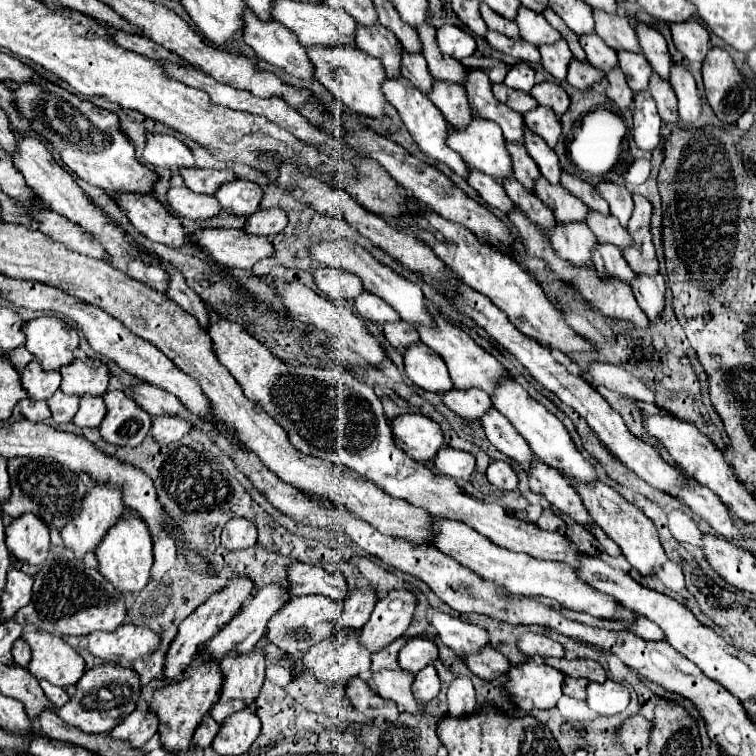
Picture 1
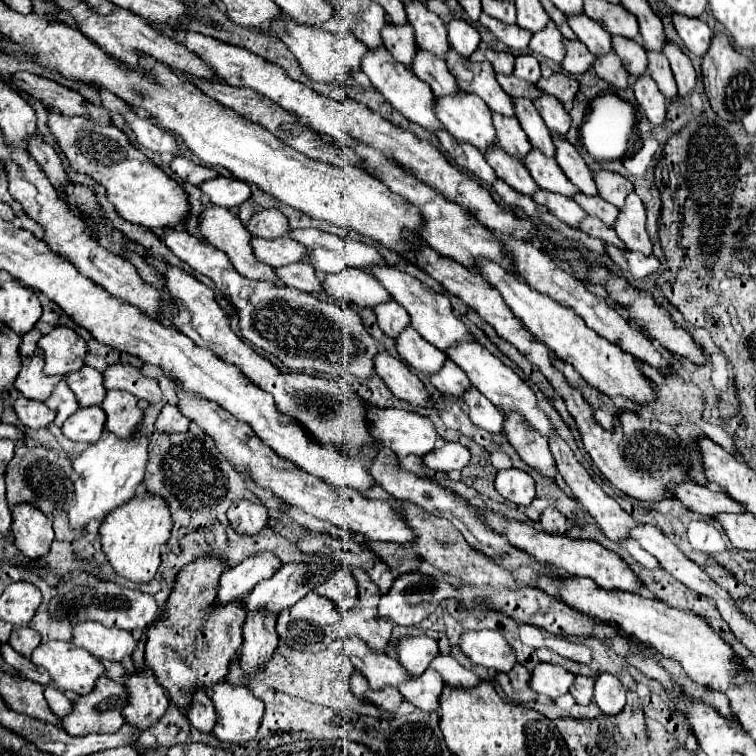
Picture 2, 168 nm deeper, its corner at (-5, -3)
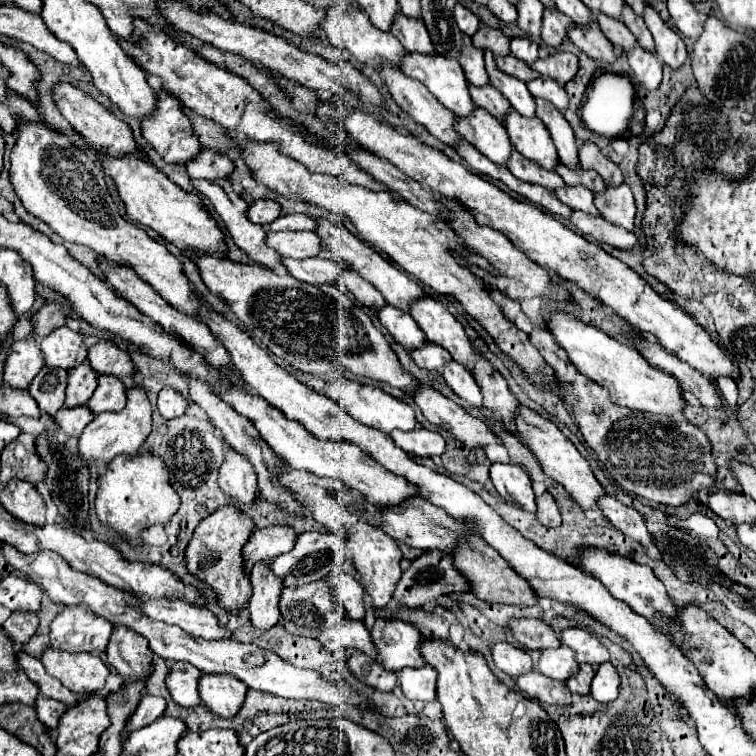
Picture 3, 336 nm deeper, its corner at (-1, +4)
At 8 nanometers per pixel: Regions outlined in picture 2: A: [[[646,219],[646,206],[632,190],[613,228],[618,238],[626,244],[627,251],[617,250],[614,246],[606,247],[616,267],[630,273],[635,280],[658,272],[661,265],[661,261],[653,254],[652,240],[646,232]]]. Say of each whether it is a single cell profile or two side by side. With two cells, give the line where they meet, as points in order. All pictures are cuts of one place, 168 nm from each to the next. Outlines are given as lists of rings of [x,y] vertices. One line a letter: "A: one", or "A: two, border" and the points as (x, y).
A: two, border (627, 251), (636, 251), (646, 255), (653, 254)

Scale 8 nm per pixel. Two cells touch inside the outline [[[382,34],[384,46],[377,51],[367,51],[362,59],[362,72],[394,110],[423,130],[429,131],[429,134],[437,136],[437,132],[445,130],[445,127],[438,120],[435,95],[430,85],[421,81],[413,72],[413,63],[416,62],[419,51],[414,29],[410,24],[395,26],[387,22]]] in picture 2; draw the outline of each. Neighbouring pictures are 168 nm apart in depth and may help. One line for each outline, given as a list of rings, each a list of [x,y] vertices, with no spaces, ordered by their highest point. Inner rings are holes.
[[[387,22],[382,34],[384,47],[392,54],[395,62],[400,62],[407,70],[413,70],[419,47],[412,26],[395,26]]]
[[[383,46],[377,51],[367,51],[365,58],[362,59],[362,72],[369,77],[375,90],[382,94],[390,106],[404,115],[408,121],[418,124],[423,130],[429,131],[429,134],[434,136],[437,136],[437,132],[445,130],[445,127],[438,120],[437,101],[430,85],[421,81],[413,70],[407,70],[406,66],[402,66],[400,62],[395,62],[394,57],[386,50],[386,47]]]

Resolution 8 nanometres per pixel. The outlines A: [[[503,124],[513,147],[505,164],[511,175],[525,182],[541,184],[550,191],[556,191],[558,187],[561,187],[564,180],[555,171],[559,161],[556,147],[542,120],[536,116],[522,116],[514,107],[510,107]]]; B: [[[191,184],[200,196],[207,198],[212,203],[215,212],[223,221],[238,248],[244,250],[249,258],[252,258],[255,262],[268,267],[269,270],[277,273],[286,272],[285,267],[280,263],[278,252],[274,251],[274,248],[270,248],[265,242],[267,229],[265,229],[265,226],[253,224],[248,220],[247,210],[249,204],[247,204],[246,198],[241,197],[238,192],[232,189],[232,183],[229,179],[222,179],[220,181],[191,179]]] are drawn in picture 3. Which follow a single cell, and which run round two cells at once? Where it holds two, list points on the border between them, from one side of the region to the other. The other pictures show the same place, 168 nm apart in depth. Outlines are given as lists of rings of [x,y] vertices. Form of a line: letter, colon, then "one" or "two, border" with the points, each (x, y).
A: two, border (513, 149), (517, 149), (528, 158), (538, 161), (544, 167), (554, 170)
B: one

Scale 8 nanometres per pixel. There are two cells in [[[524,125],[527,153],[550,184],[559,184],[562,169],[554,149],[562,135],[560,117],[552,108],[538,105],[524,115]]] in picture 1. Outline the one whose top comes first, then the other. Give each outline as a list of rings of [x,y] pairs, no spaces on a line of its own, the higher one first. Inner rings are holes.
[[[538,105],[524,115],[524,125],[541,136],[552,149],[555,149],[555,144],[562,135],[560,117],[555,115],[552,108],[543,105]]]
[[[526,126],[524,127],[524,145],[527,153],[530,154],[541,171],[541,175],[550,184],[559,184],[562,169],[554,149],[548,146],[545,140],[541,139],[541,136],[530,131]]]

